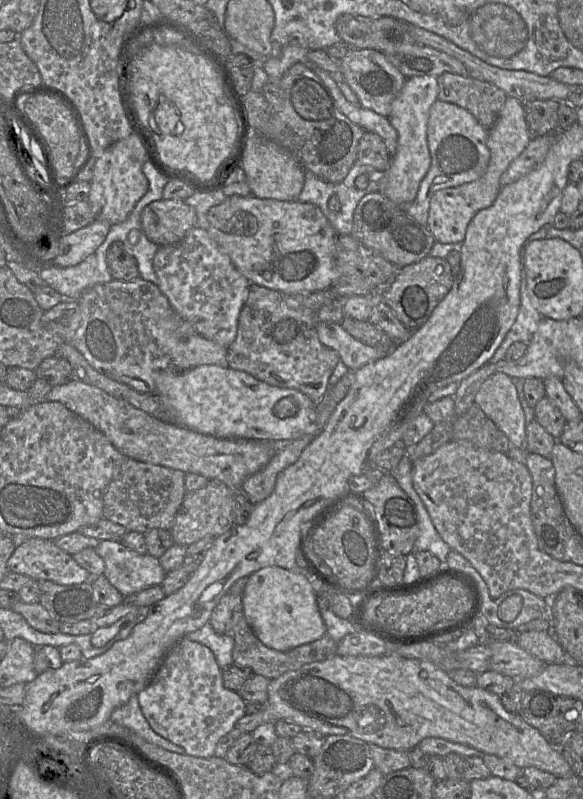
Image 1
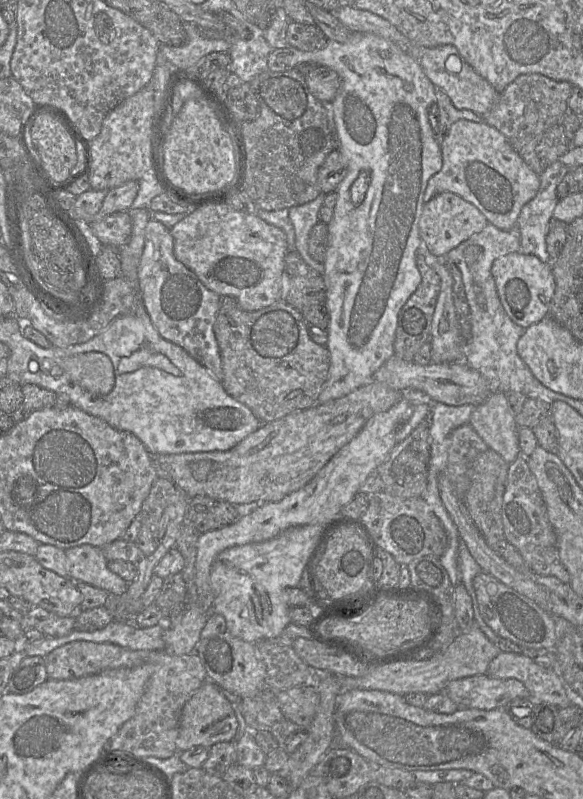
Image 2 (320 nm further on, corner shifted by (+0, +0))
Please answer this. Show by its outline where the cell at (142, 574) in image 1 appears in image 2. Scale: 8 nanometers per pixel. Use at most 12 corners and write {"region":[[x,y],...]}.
{"region":[[102,548],[65,550],[70,578],[122,595],[128,583],[108,568]]}

